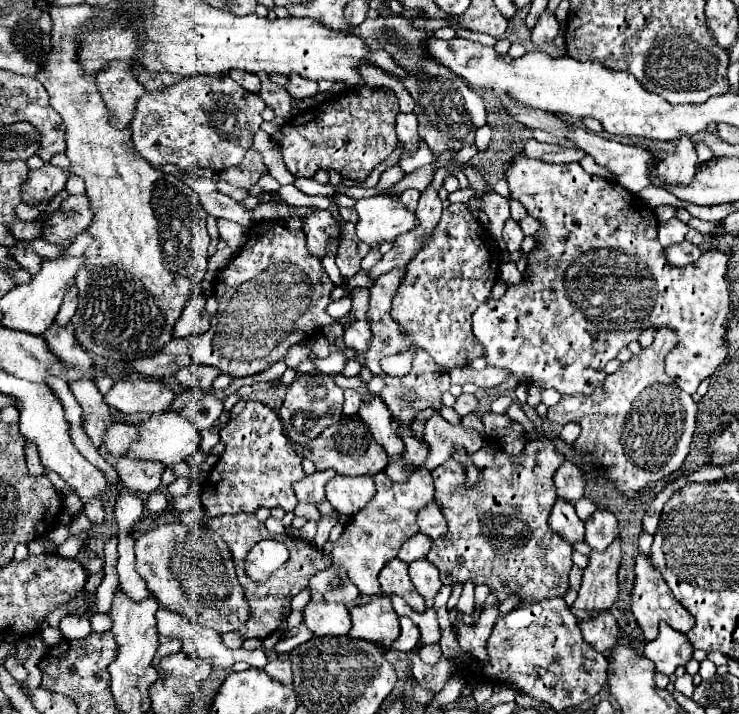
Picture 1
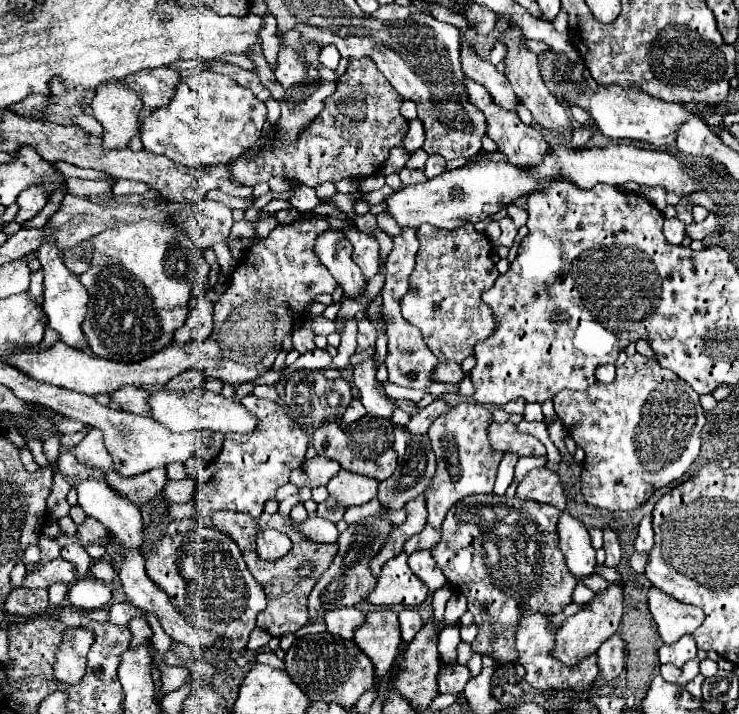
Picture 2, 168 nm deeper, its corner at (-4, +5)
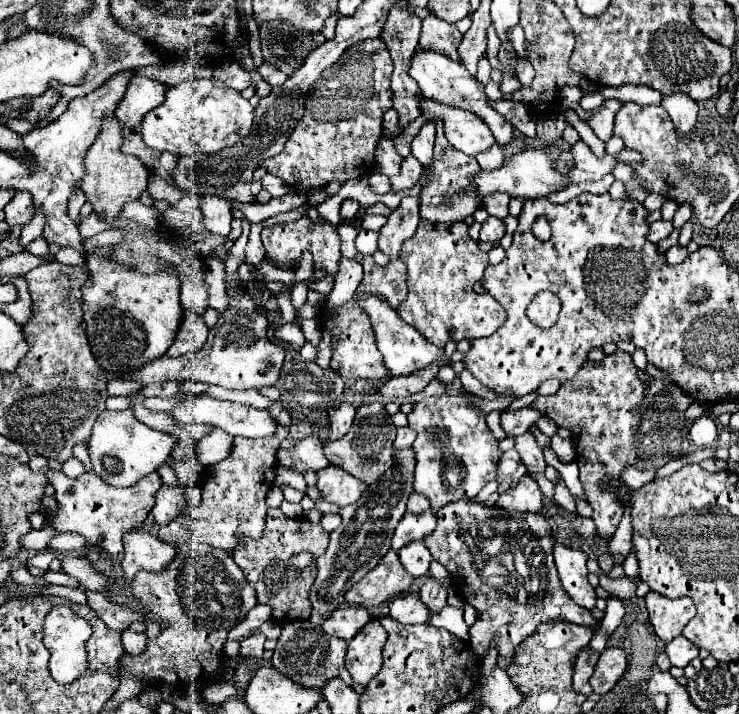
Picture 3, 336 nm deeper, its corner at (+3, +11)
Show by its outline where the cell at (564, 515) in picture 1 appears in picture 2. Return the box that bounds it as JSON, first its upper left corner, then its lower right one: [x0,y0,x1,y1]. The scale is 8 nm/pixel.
[558,512,596,580]

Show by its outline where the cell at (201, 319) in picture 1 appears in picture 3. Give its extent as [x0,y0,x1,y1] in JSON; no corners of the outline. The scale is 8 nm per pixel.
[167,312,209,356]

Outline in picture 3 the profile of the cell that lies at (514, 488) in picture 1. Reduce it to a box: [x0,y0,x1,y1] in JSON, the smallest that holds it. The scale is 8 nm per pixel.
[423,500,599,662]

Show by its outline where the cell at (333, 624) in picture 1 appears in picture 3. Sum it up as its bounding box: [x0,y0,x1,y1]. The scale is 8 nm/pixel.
[323,606,371,640]

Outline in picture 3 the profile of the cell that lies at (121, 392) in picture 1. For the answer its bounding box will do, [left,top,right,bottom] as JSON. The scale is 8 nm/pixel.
[171,394,277,438]

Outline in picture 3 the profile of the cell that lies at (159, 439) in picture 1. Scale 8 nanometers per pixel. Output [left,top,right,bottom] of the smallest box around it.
[89,410,177,486]

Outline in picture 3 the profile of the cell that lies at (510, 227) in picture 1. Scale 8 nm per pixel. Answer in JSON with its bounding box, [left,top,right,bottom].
[479,216,505,244]

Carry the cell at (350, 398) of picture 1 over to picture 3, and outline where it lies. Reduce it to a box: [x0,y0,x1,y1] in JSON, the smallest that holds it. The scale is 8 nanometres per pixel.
[329,402,355,438]

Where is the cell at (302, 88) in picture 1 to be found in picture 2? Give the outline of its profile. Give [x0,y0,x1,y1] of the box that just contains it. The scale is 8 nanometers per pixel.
[274,46,306,88]

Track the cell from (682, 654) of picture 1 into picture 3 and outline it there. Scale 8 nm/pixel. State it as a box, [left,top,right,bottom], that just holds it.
[663,636,699,668]

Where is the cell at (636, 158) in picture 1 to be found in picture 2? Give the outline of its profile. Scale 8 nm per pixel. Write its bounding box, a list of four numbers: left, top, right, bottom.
[498,24,572,132]

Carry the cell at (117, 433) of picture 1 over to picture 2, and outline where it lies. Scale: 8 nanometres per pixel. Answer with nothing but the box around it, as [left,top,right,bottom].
[74,428,114,472]

